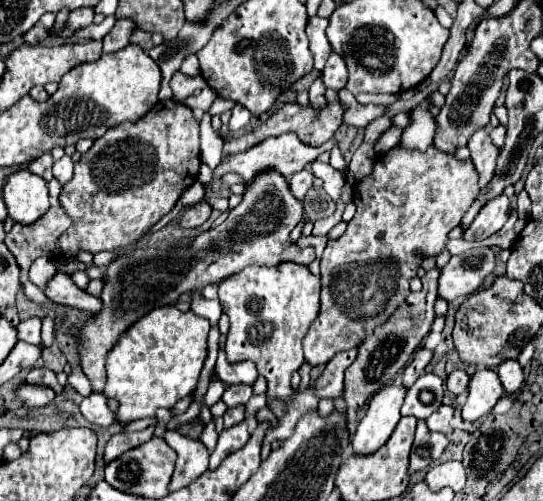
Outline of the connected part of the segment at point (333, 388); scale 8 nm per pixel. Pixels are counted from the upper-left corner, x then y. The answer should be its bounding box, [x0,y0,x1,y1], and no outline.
[315,348,357,400]

